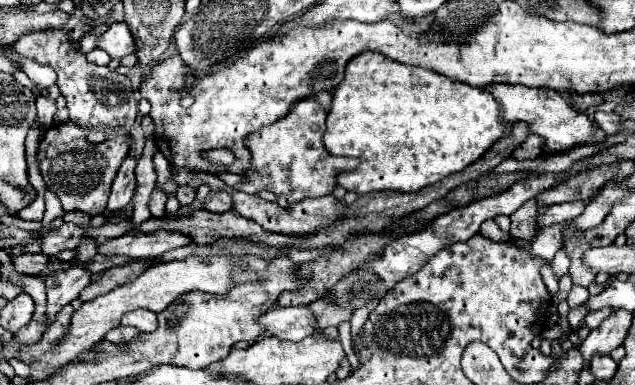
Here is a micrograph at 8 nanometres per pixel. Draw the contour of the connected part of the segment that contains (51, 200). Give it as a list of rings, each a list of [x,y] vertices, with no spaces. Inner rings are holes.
[[[46,190],[46,214],[44,214],[44,220],[42,220],[42,228],[48,228],[62,214],[64,214],[64,210],[62,210],[58,196],[52,190]]]

